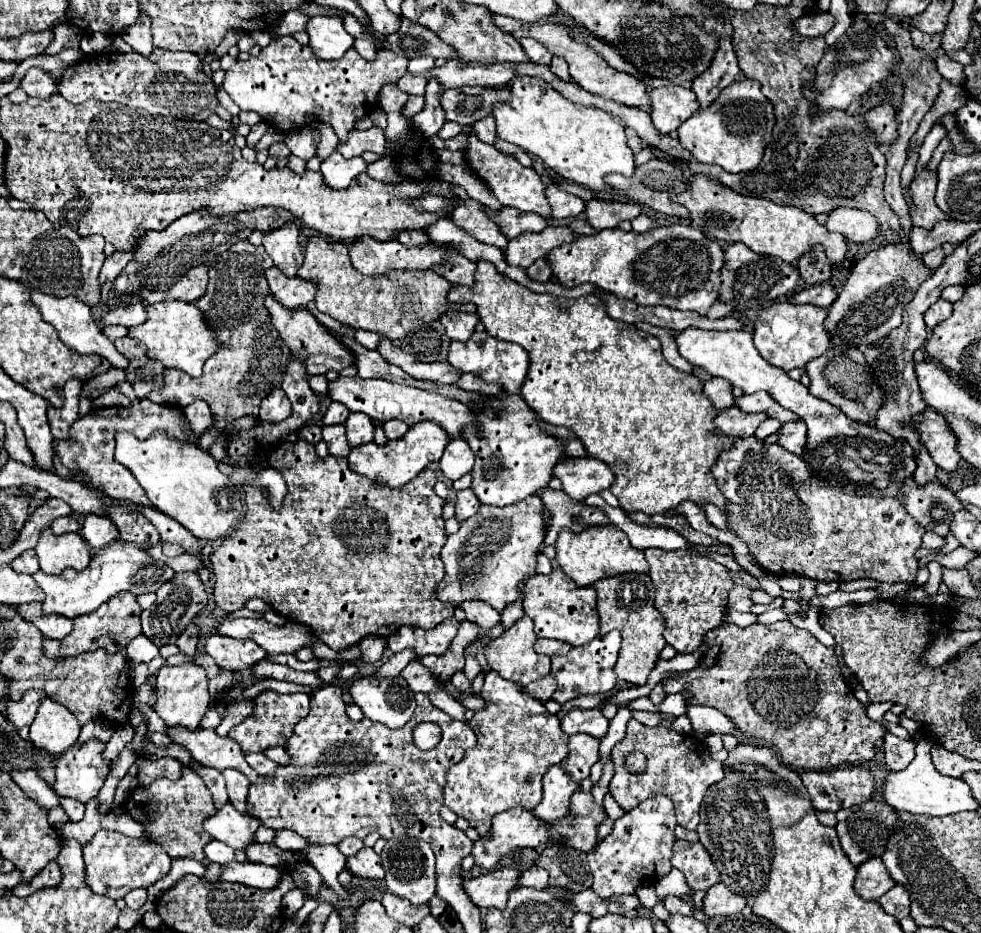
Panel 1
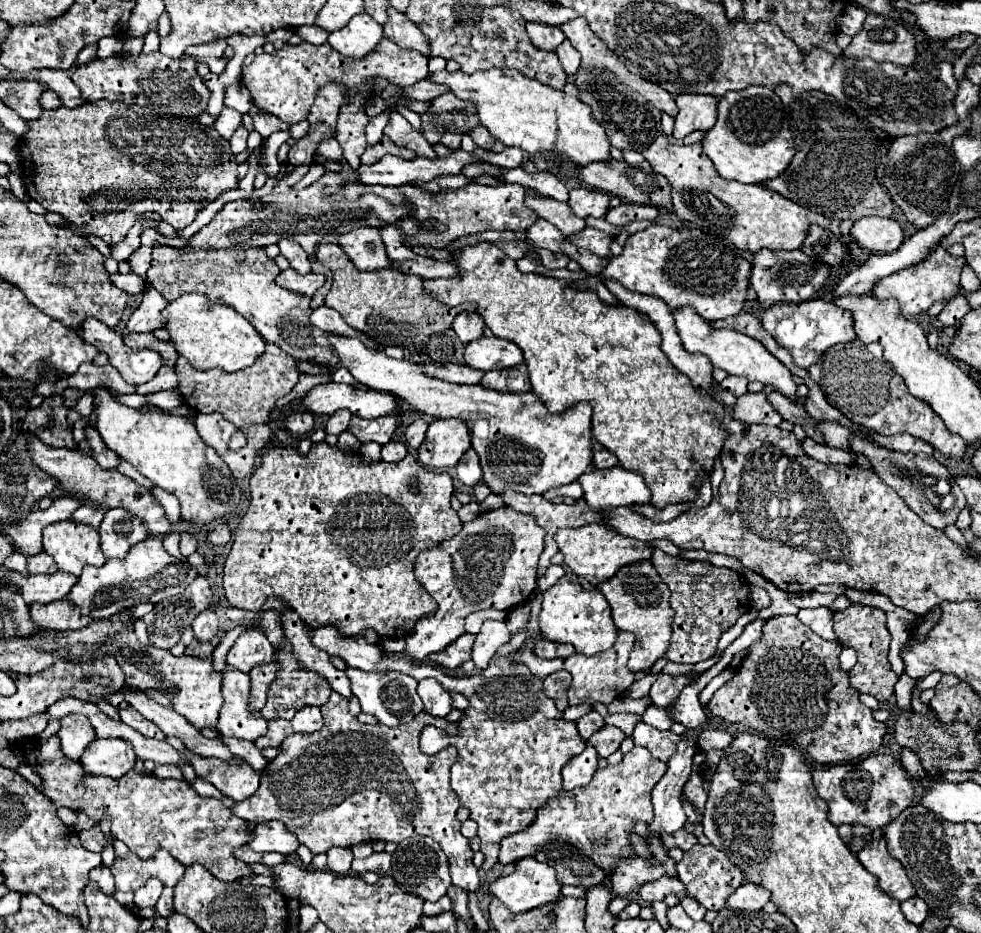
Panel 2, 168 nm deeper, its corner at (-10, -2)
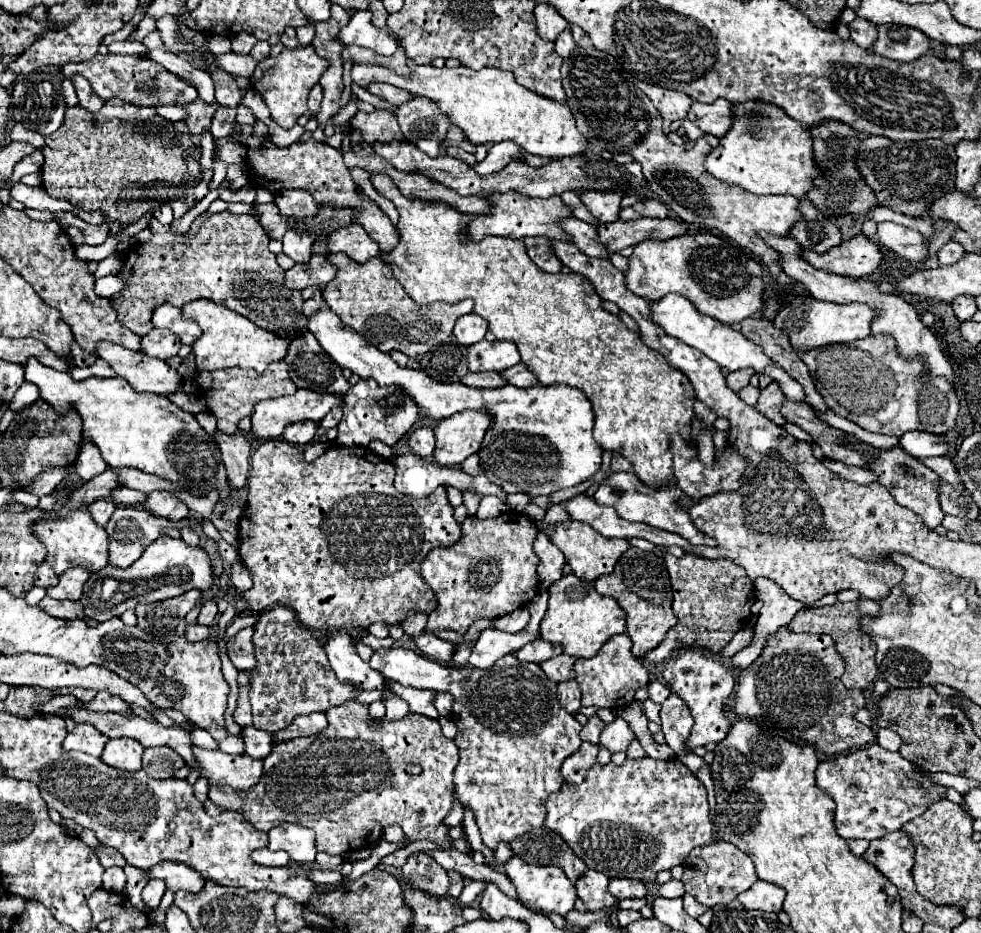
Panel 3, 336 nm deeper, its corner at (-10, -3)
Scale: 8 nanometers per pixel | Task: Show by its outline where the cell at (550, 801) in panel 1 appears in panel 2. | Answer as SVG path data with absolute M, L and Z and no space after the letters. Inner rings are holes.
M587 744L587 748L573 756L565 766L563 766L563 790L573 790L577 786L585 786L595 770L597 770L597 750L593 750L591 744Z

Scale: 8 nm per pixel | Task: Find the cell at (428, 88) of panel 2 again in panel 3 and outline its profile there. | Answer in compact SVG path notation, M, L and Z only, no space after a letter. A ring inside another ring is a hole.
M371 83L369 91L373 95L377 95L377 97L381 97L381 99L393 103L393 105L401 105L401 103L405 103L405 101L409 101L413 97L409 91L399 89L395 85L389 85L389 83Z

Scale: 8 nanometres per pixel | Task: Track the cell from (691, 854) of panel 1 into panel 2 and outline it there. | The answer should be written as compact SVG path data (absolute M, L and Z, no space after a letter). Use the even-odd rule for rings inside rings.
M697 844L697 846L693 846L693 850L685 852L683 860L677 864L677 872L679 872L679 880L687 888L689 896L693 896L707 910L721 910L725 906L727 898L745 882L745 878L743 878L745 872L711 844L709 846Z

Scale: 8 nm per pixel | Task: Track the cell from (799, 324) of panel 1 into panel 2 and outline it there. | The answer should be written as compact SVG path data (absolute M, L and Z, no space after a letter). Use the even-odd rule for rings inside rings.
M807 300L799 304L775 304L763 314L763 328L779 342L779 346L791 352L791 356L795 358L795 364L801 368L813 366L827 348L839 342L851 342L857 338L853 330L851 312L825 300Z

